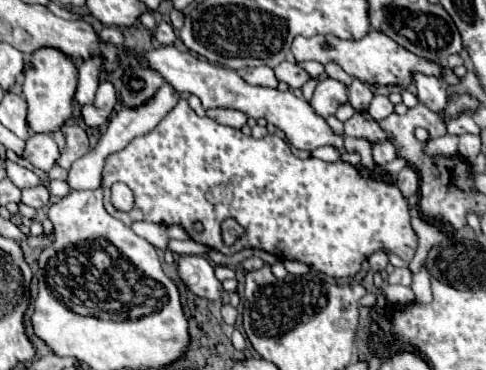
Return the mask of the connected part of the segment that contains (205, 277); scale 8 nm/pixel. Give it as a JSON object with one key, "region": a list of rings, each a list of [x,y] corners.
{"region":[[[181,255],[177,261],[177,273],[187,289],[207,301],[217,301],[223,295],[223,287],[213,273],[213,265],[201,255]]]}

